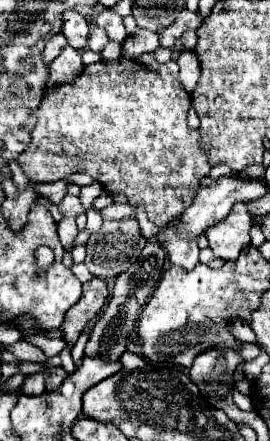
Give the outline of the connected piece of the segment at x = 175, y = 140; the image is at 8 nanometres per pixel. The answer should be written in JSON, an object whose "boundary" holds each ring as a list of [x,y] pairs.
{"boundary":[[[121,56],[113,62],[95,62],[83,68],[73,84],[57,86],[45,92],[31,142],[17,158],[31,182],[57,182],[73,172],[85,172],[99,182],[109,194],[125,194],[129,204],[143,204],[153,224],[165,226],[179,216],[195,198],[199,180],[209,174],[211,166],[199,146],[199,130],[187,126],[189,94],[179,82],[177,62],[165,62],[157,72]]]}

